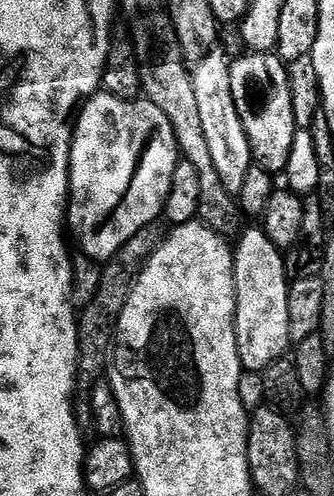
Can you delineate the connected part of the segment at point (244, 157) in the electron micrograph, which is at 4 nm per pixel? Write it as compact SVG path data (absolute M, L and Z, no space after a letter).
M220 49L213 50L195 66L192 84L214 167L228 193L238 195L253 162L249 139L245 135L245 130L242 129L240 111L233 99L233 90L230 89L230 67L229 56L226 57Z

